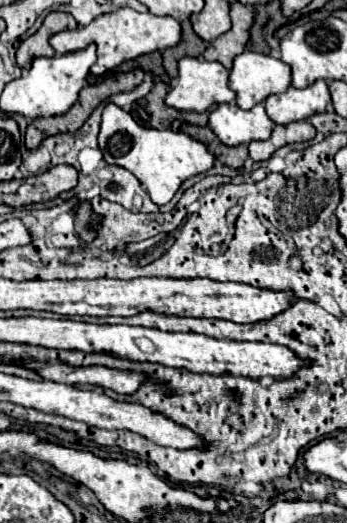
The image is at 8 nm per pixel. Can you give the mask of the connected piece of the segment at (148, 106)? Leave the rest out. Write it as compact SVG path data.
M157 81L151 93L135 103L131 113L139 125L153 127L153 129L167 129L173 121L185 121L185 123L203 127L207 125L211 111L217 108L217 105L212 105L205 113L185 113L185 111L171 109L163 101L167 91L169 91L169 85L165 85L163 81Z

